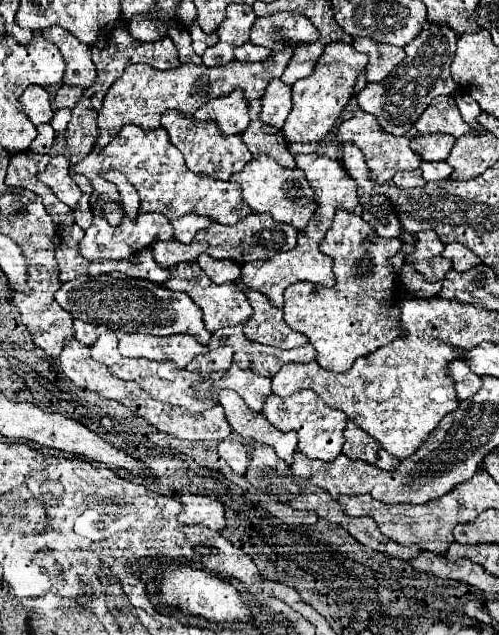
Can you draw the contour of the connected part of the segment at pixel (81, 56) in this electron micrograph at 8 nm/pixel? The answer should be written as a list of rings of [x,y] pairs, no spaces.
[[[61,27],[43,31],[43,33],[45,33],[45,39],[59,45],[61,55],[65,57],[67,71],[63,81],[69,81],[69,85],[87,89],[95,79],[95,63],[91,61],[89,45],[81,45],[71,33],[65,33],[65,29]]]

